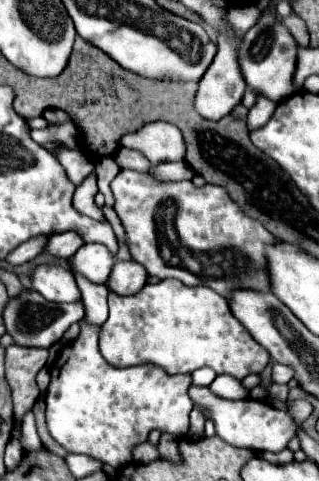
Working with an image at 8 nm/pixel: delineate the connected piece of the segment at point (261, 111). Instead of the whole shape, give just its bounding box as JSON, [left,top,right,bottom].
[248,95,278,131]

